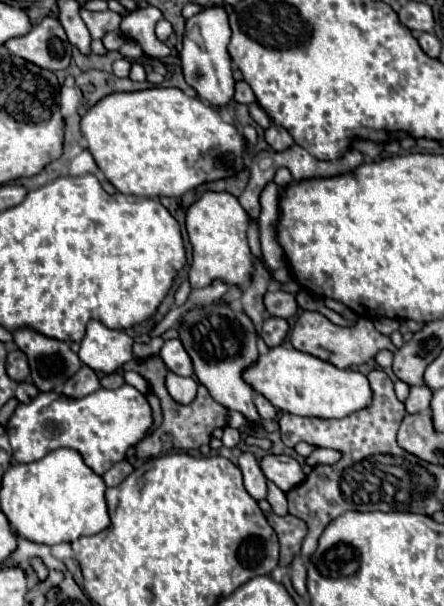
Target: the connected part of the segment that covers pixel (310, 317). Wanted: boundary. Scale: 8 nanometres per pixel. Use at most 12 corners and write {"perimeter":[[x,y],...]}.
{"perimeter":[[304,310],[290,332],[296,350],[336,368],[396,352],[368,318],[352,328]]}

